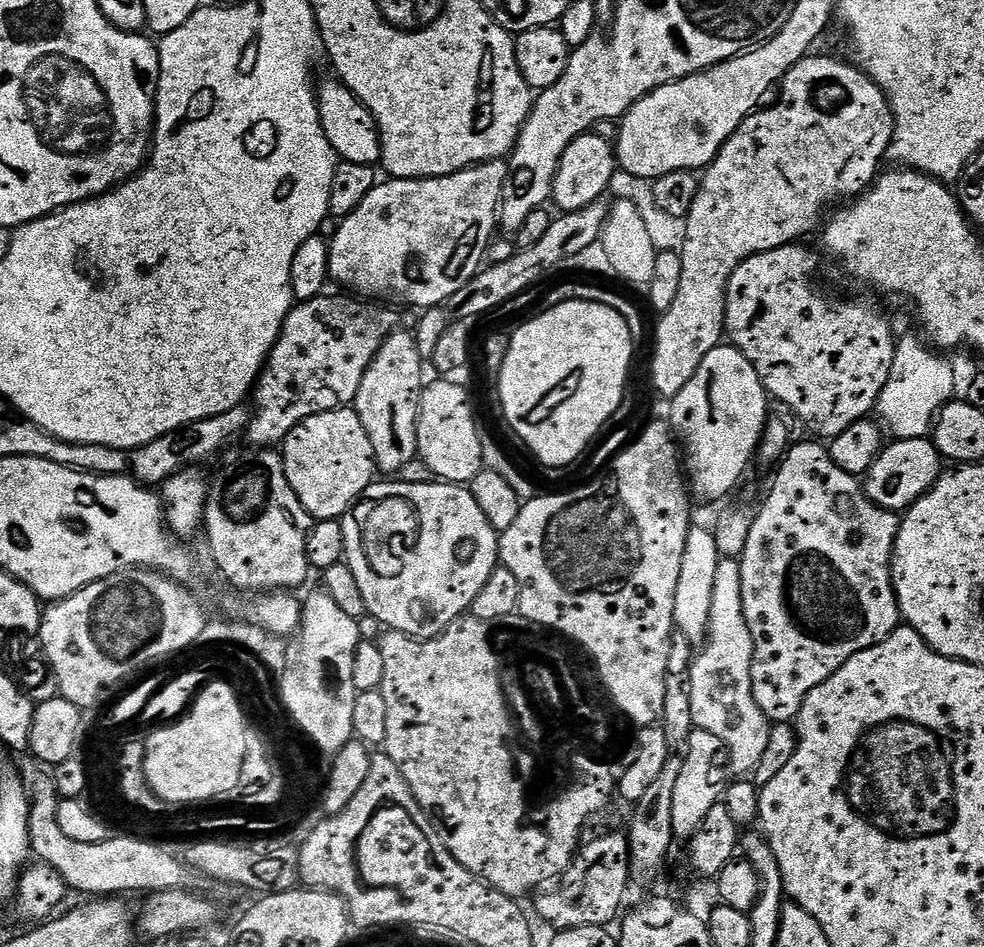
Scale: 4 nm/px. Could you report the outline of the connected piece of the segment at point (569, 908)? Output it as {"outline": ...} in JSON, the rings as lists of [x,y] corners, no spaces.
{"outline":[[[623,831],[612,832],[609,836],[600,836],[587,844],[588,841],[577,851],[575,860],[564,873],[564,885],[553,892],[541,891],[535,897],[537,914],[552,930],[578,926],[603,928],[611,925],[610,922],[616,915],[621,915],[620,907],[623,906],[624,895],[628,892],[628,880],[633,879],[628,837]]]}

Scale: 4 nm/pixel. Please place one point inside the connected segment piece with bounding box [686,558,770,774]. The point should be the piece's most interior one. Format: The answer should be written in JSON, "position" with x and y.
{"position":[720,681]}

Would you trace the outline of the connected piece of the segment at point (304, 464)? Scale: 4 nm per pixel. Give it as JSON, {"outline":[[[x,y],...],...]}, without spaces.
{"outline":[[[352,406],[314,414],[298,422],[284,439],[282,459],[290,490],[298,494],[298,502],[302,502],[313,521],[340,520],[378,476],[374,446],[370,446],[366,426],[362,426]]]}

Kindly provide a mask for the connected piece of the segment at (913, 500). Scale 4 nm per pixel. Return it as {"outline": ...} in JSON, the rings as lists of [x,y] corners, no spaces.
{"outline":[[[931,439],[896,440],[885,447],[876,461],[870,465],[863,481],[868,499],[873,500],[879,508],[897,514],[916,504],[936,485],[942,475],[942,457]]]}

